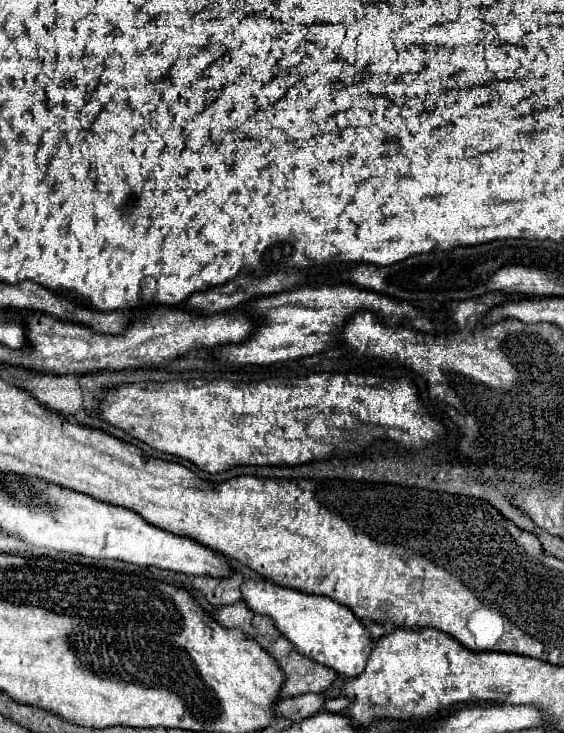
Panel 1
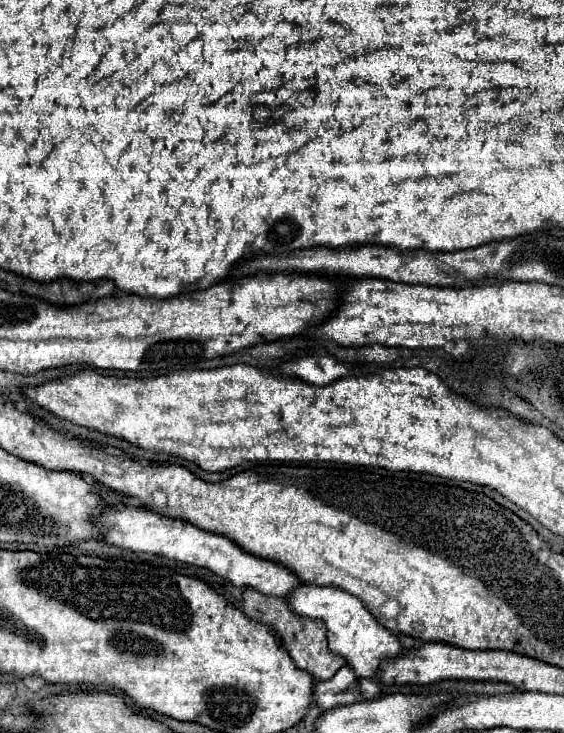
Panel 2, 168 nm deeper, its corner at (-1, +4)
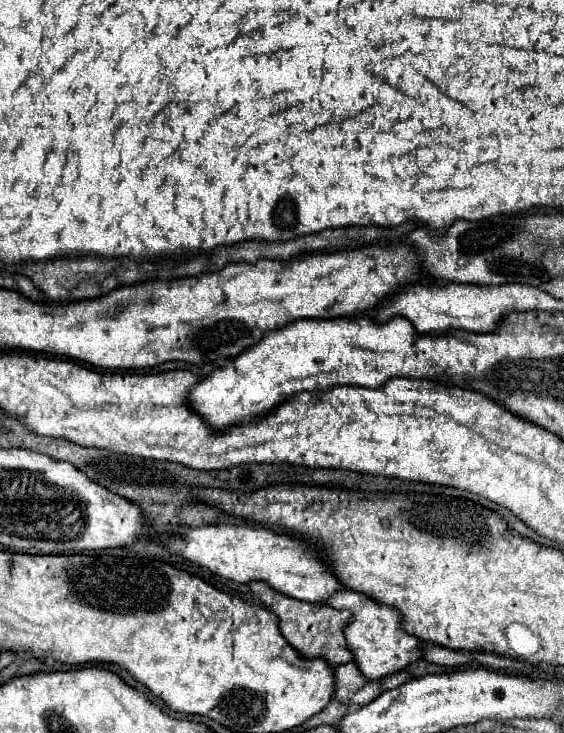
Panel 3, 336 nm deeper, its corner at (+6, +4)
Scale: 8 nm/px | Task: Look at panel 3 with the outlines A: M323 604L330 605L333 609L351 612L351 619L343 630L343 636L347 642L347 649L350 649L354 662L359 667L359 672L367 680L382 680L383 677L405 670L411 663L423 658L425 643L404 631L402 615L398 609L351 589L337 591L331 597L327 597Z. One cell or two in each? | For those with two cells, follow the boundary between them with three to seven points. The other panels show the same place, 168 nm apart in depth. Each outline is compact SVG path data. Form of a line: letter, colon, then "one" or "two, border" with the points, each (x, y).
A: one

